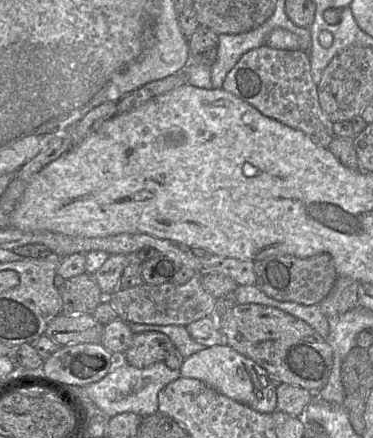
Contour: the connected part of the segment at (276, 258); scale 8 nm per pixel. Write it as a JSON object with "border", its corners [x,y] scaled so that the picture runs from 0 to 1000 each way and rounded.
{"border":[[[877,578],[804,589],[783,582],[724,582],[678,596],[684,651],[716,676],[745,687],[812,696],[855,694],[887,664],[906,626],[890,587]]]}

